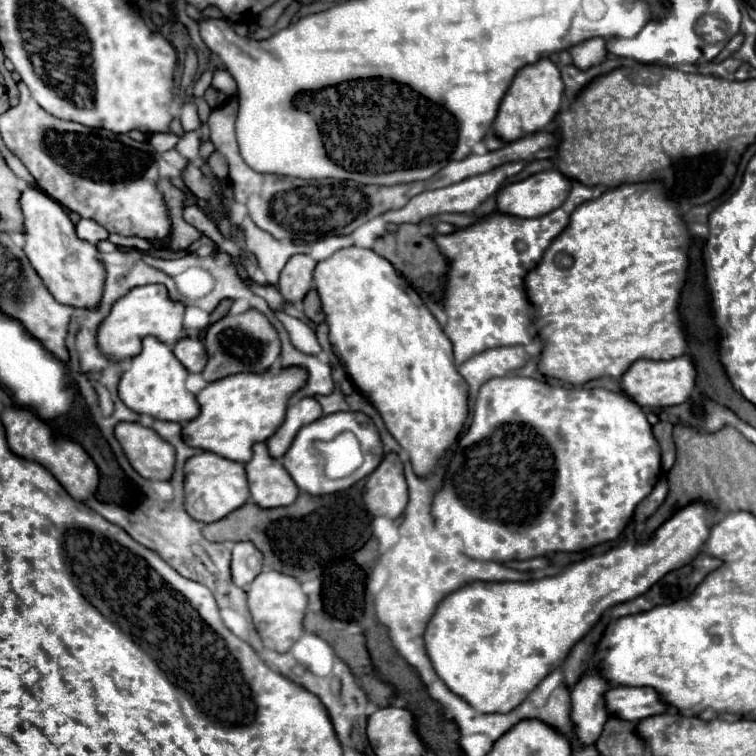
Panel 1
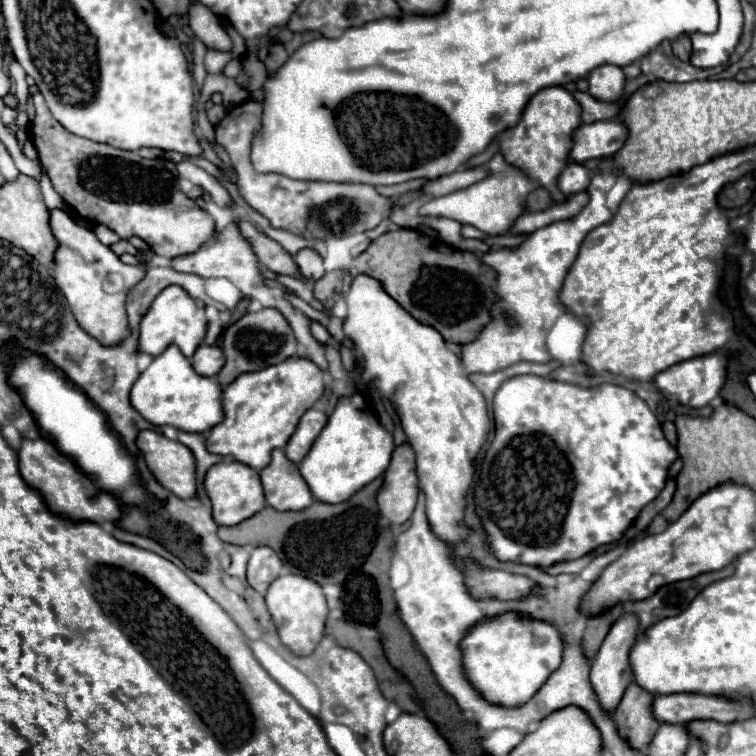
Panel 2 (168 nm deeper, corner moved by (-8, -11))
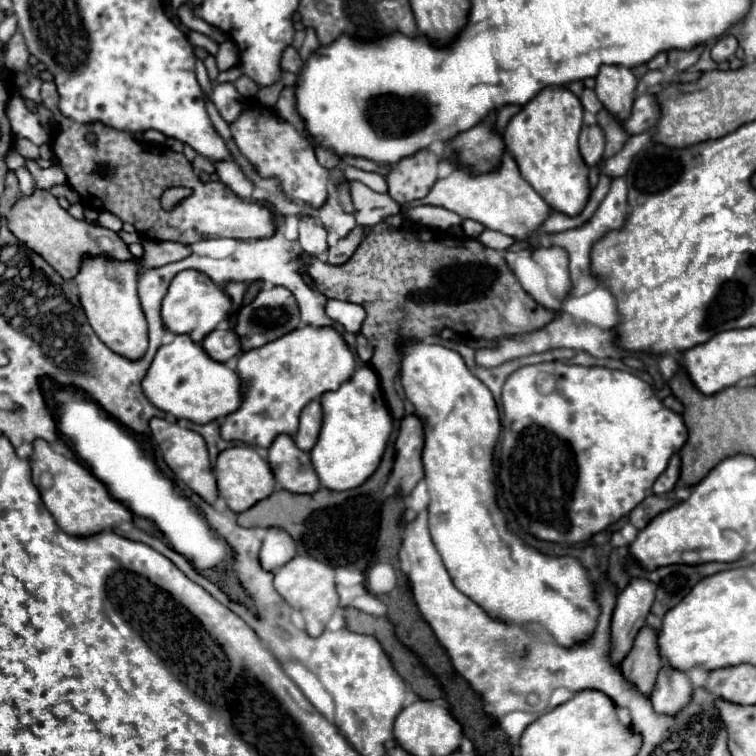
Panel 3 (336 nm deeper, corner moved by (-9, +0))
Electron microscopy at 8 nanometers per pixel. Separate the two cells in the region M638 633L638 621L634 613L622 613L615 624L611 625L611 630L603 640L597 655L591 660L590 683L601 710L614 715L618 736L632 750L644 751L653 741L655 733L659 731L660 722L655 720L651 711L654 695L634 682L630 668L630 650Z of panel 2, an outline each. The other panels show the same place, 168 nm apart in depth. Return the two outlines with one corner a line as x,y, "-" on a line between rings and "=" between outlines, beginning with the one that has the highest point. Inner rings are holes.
622,613
615,624
611,625
611,630
603,640
597,655
591,660
590,683
601,710
606,714
614,715
628,684
634,681
629,656
638,633
638,621
634,613
=
631,681
623,693
623,699
615,709
614,722
618,736
632,750
644,751
651,744
660,722
655,720
651,711
654,695

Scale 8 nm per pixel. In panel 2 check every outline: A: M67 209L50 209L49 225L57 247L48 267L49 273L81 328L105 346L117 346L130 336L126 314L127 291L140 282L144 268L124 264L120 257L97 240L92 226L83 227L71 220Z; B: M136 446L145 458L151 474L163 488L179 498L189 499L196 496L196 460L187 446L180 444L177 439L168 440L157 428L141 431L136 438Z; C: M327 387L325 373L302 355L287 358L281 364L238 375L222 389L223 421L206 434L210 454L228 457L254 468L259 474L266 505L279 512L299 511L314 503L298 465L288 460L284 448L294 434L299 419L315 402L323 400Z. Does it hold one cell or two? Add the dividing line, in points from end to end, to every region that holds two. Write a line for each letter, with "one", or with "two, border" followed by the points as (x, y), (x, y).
A: one
B: one
C: two, border (283, 449), (275, 448), (270, 454), (268, 464), (257, 472)

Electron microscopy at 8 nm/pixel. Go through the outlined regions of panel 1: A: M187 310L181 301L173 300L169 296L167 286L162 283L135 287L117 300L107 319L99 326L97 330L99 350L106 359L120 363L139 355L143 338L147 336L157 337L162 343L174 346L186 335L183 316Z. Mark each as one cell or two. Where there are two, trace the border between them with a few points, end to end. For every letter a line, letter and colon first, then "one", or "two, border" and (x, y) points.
A: one

